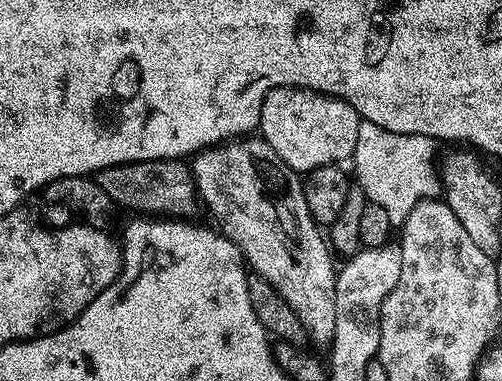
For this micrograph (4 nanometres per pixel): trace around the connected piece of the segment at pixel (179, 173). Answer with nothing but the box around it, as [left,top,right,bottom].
[96,157,200,220]

